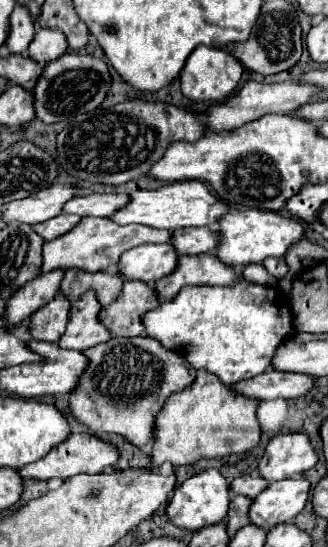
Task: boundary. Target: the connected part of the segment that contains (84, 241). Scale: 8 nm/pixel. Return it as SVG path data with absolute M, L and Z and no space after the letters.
M84 217L72 233L66 233L64 237L58 237L54 241L48 241L44 245L44 263L42 271L54 271L54 269L86 269L86 271L106 271L110 267L116 267L120 261L120 255L128 249L134 249L144 243L168 243L172 239L172 233L166 229L152 229L144 225L118 225L112 219L102 217Z

